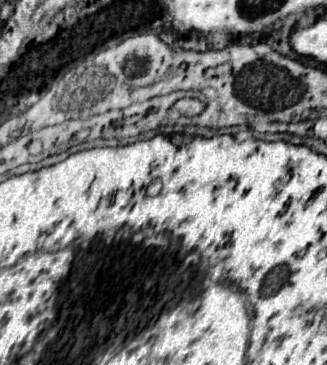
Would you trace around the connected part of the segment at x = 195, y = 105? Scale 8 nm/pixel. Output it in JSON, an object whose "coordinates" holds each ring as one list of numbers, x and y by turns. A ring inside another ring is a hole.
{"coordinates":[[182,98,174,104,174,108,184,116,198,116,206,110,206,104,202,104,198,98]]}

